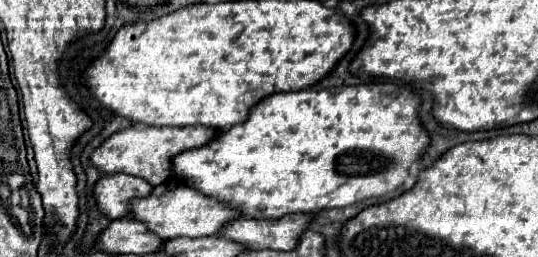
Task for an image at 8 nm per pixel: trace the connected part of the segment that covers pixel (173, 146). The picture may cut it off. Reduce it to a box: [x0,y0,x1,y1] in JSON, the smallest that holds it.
[91,126,217,186]

